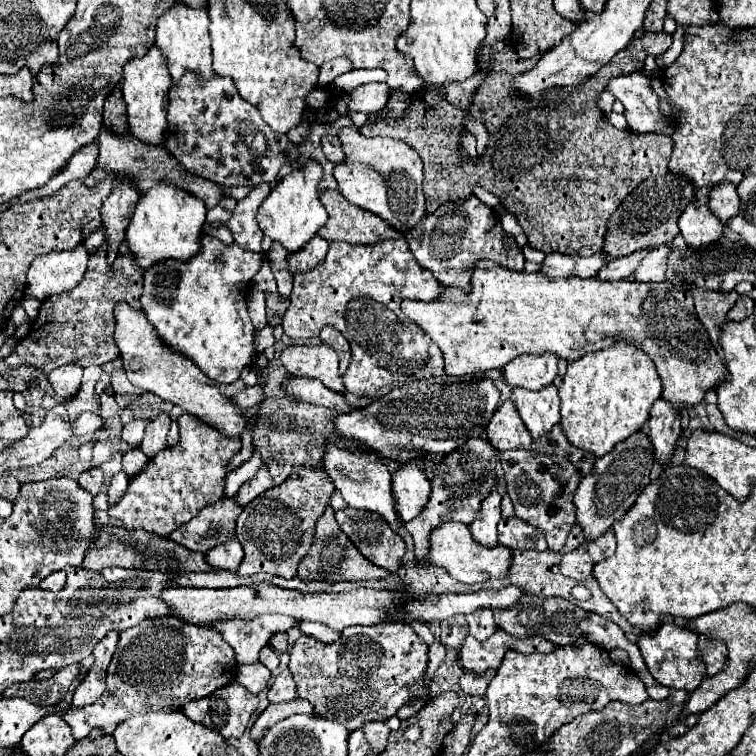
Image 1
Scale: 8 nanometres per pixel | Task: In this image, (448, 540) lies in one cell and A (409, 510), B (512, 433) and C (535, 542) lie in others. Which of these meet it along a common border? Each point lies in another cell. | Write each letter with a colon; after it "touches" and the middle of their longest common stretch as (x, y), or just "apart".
A: apart
B: apart
C: touches (505, 546)

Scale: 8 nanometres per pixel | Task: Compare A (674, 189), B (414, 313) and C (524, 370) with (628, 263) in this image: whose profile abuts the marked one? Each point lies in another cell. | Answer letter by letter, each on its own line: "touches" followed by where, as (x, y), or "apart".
A: touches (631, 253)
B: touches (612, 280)
C: apart

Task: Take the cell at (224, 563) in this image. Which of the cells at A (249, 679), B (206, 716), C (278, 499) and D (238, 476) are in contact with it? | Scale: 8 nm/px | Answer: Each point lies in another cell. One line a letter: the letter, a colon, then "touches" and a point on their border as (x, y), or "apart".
A: apart
B: apart
C: touches (243, 553)
D: apart

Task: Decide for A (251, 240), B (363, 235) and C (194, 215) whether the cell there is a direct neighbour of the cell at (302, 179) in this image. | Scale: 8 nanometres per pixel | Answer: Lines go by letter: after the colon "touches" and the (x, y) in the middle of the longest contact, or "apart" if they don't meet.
A: touches (256, 215)
B: touches (325, 210)
C: apart

